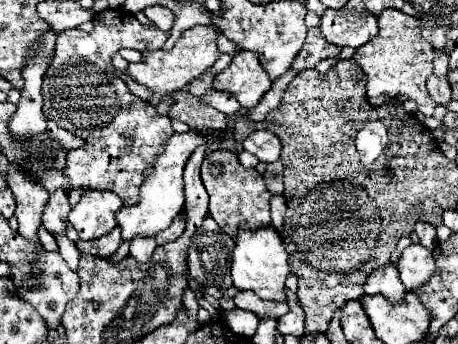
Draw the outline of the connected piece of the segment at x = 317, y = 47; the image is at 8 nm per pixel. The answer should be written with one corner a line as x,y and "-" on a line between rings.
320,26
308,28
308,36
306,42
302,46
302,50
298,52
298,56
292,62
292,68
306,70
306,68
314,68
316,62
326,60
326,58
338,58
340,48
332,46
328,40
324,40
324,36
320,34

